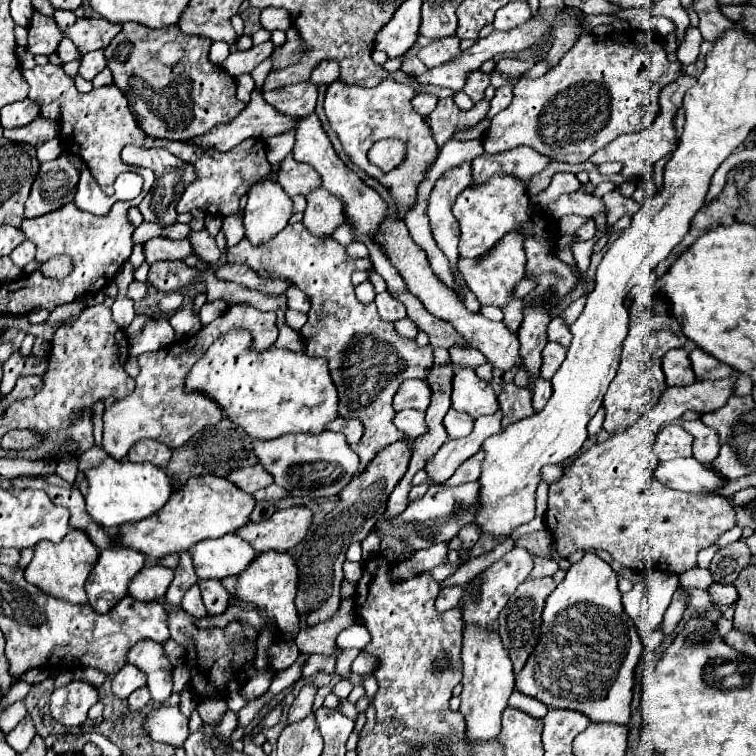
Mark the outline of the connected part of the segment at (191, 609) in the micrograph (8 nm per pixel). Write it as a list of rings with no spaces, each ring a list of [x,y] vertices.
[[[192,585],[186,591],[186,595],[182,599],[182,609],[186,609],[188,615],[192,615],[192,617],[208,617],[208,611],[200,599],[200,587],[198,585]]]

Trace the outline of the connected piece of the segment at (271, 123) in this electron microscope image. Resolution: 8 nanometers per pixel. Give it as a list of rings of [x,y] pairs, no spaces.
[[[254,89],[252,91],[252,99],[250,103],[244,107],[244,111],[232,119],[232,123],[222,123],[220,127],[216,127],[214,131],[208,131],[196,139],[192,139],[190,143],[200,147],[200,149],[216,149],[216,151],[230,151],[232,147],[236,147],[240,141],[248,139],[248,137],[260,137],[260,139],[268,139],[268,137],[274,137],[274,135],[280,135],[280,133],[286,133],[290,127],[294,127],[296,121],[290,117],[290,115],[282,115],[278,113],[272,105],[268,105],[262,97],[262,89]]]

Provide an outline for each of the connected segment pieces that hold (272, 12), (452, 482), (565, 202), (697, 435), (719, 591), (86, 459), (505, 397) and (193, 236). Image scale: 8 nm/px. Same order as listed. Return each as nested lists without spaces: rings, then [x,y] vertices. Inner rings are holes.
[[[266,7],[266,9],[262,9],[260,21],[262,21],[262,27],[268,29],[268,31],[274,31],[274,29],[286,31],[286,29],[292,25],[288,11],[276,9],[276,7]]]
[[[478,451],[476,455],[472,455],[472,459],[466,459],[466,463],[456,469],[456,475],[452,475],[452,479],[448,479],[444,485],[456,487],[462,483],[478,481],[480,471],[482,471],[482,461],[484,461],[484,451]]]
[[[574,191],[574,193],[568,193],[568,195],[560,195],[554,203],[548,205],[548,211],[554,217],[564,217],[564,215],[592,217],[598,211],[606,211],[606,207],[604,207],[600,197],[588,195],[584,191]]]
[[[684,421],[682,427],[688,433],[692,433],[692,437],[694,437],[692,457],[696,461],[700,461],[702,465],[710,467],[712,461],[716,459],[718,451],[720,451],[720,439],[718,439],[716,431],[712,431],[710,427],[706,427],[702,421]]]
[[[714,583],[708,591],[712,595],[712,601],[720,603],[720,605],[728,605],[732,607],[736,603],[736,587],[734,585],[720,585],[720,583]]]
[[[94,445],[92,449],[88,449],[88,451],[82,453],[82,457],[80,457],[80,471],[88,469],[88,467],[92,467],[96,463],[100,463],[100,459],[106,459],[106,457],[108,455],[102,451],[102,447],[100,445]]]
[[[514,381],[504,383],[502,391],[498,395],[500,401],[500,409],[502,409],[502,427],[520,421],[524,417],[534,415],[532,409],[532,393],[526,387],[516,387]]]
[[[202,229],[202,231],[198,231],[198,233],[190,231],[186,239],[192,243],[192,249],[194,249],[194,253],[196,253],[200,259],[208,259],[208,263],[216,263],[216,261],[220,259],[222,253],[220,253],[214,237],[210,237],[206,229]]]

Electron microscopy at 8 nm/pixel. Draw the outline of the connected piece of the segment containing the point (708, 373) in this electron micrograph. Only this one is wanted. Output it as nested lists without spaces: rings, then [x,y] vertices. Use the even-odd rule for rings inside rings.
[[[694,349],[690,353],[690,361],[692,361],[692,369],[696,373],[696,379],[726,379],[730,377],[732,369],[724,363],[720,363],[718,359],[714,359],[712,355],[704,353],[702,349]]]

